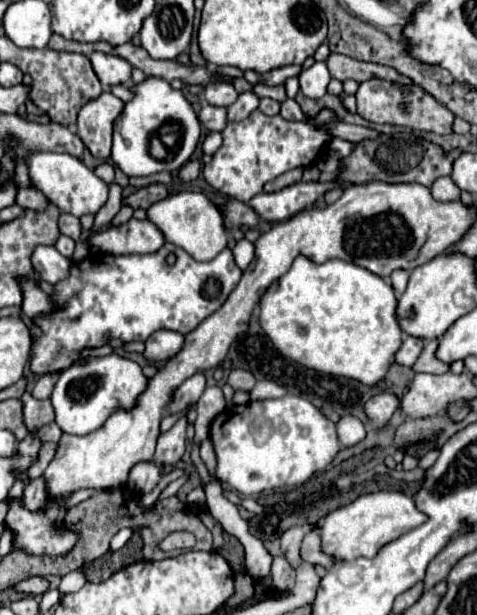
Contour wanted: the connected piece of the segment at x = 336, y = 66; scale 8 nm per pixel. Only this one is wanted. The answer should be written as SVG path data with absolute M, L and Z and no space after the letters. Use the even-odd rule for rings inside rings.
M331 53L325 63L327 63L327 69L329 69L331 77L339 79L339 81L355 79L357 83L363 83L367 79L379 77L379 79L399 81L399 83L411 83L411 79L405 79L403 75L397 75L397 71L393 71L393 67L383 67L383 65L377 65L377 63L357 61L353 57L339 55L339 53Z

